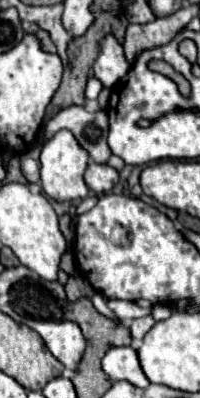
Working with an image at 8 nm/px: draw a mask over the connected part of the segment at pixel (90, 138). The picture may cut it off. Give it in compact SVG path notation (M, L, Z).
M67 107L45 125L45 139L61 129L71 131L77 143L89 153L95 163L107 163L111 157L111 149L107 145L109 121L105 111L89 113L83 107Z

